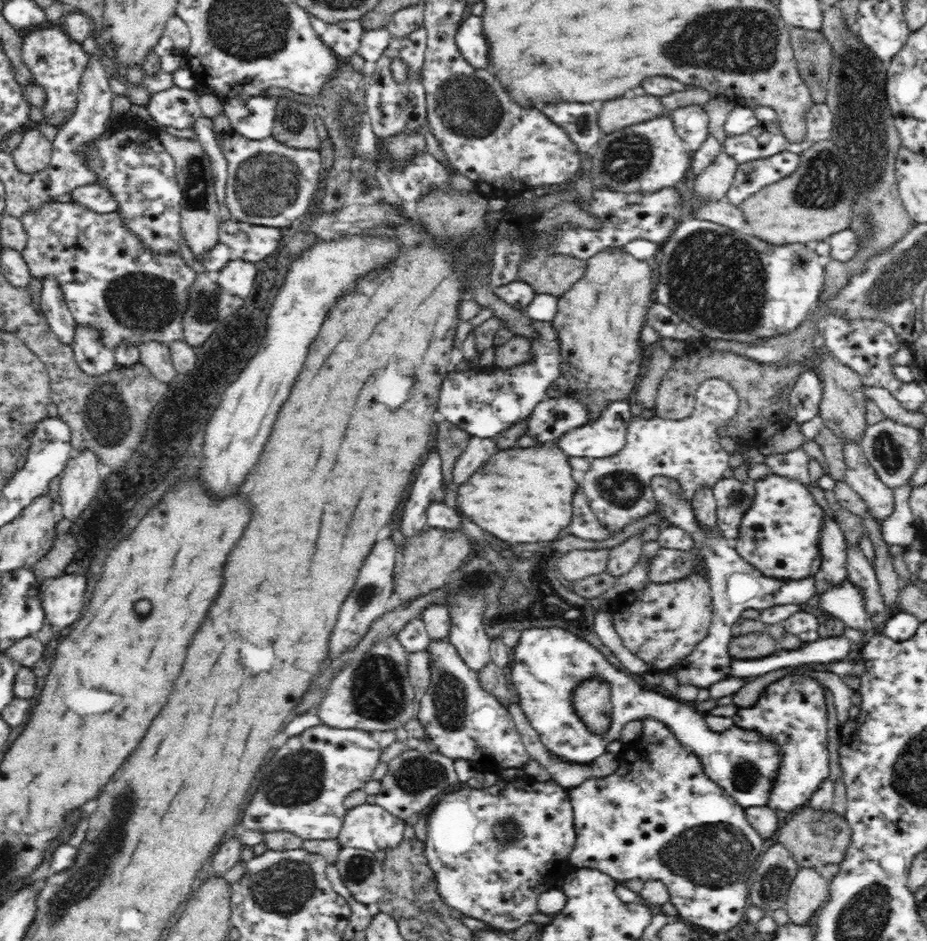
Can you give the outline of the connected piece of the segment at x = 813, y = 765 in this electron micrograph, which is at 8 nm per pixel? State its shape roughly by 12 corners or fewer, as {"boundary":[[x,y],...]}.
{"boundary":[[788,675],[735,726],[774,736],[786,768],[768,806],[791,813],[829,778],[825,689]]}

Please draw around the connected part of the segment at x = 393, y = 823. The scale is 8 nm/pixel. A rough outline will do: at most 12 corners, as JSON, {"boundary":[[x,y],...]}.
{"boundary":[[375,804],[347,811],[341,848],[387,851],[404,819]]}

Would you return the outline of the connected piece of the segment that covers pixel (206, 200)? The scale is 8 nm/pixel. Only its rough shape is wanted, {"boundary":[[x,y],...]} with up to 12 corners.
{"boundary":[[158,134],[177,166],[197,268],[222,224],[213,160],[198,139]]}

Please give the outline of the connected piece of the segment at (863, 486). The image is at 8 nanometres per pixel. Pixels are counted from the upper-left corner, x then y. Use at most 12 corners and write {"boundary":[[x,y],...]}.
{"boundary":[[858,444],[843,448],[844,482],[881,523],[894,512],[886,486]]}

